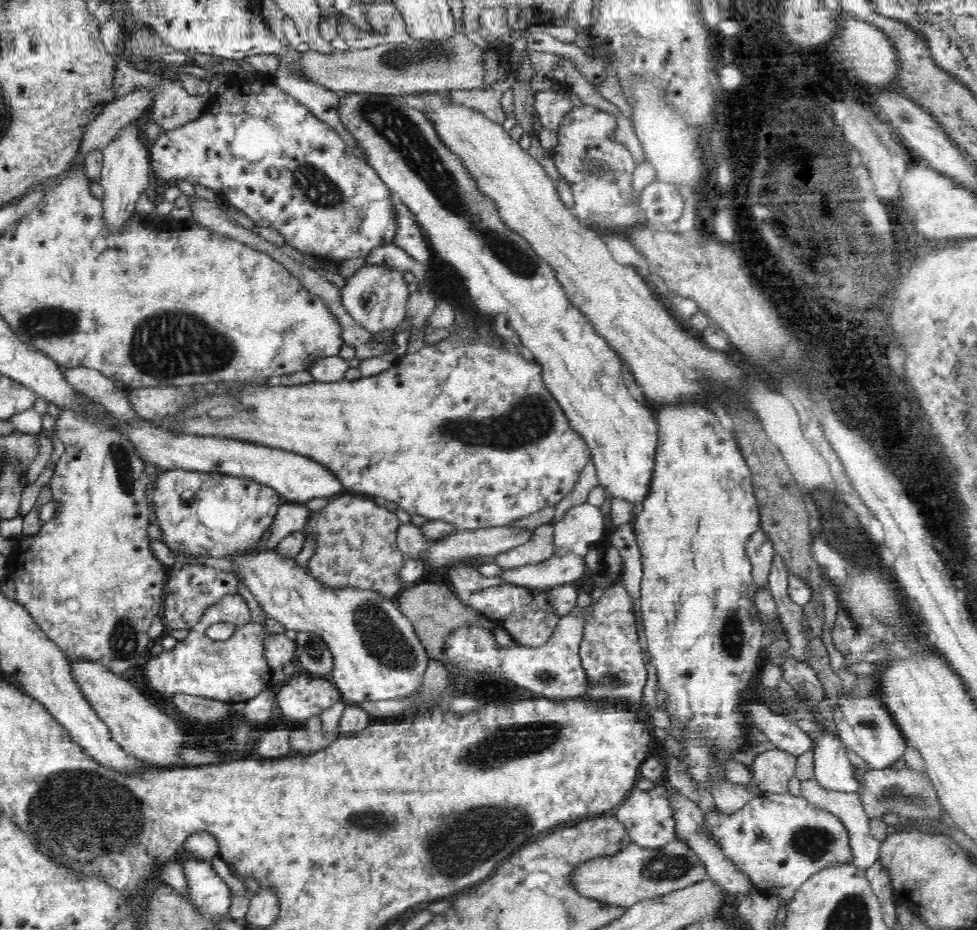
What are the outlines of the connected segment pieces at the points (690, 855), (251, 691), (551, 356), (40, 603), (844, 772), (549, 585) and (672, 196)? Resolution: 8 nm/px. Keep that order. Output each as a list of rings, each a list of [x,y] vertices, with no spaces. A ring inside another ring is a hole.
[[[680,838],[674,839],[666,846],[647,849],[636,843],[628,844],[622,852],[610,858],[594,858],[580,864],[572,879],[580,894],[588,898],[597,898],[605,903],[629,907],[637,902],[680,890],[685,886],[708,878],[706,863],[694,852],[690,845]]]
[[[226,594],[222,599],[216,601],[212,606],[208,606],[202,615],[202,618],[189,630],[187,638],[178,641],[171,650],[163,650],[155,658],[148,658],[144,666],[144,674],[150,683],[150,686],[160,694],[172,696],[172,694],[188,693],[209,698],[210,700],[219,700],[230,704],[236,702],[246,702],[263,690],[269,688],[269,682],[273,676],[271,666],[268,664],[263,649],[263,638],[268,632],[264,624],[252,622],[252,612],[248,608],[248,602],[244,596],[238,594]],[[217,622],[233,622],[239,626],[236,634],[227,641],[213,641],[206,634],[207,628]]]
[[[342,93],[339,98],[339,112],[344,125],[352,131],[360,146],[368,151],[368,164],[380,175],[392,194],[410,207],[438,256],[454,266],[464,278],[472,306],[491,318],[498,314],[504,316],[521,337],[526,353],[542,367],[544,383],[566,413],[572,428],[588,443],[599,485],[608,490],[613,498],[642,504],[652,487],[658,423],[653,408],[640,404],[623,385],[618,352],[569,301],[553,270],[534,253],[532,246],[502,224],[493,202],[477,189],[458,157],[440,142],[426,115],[411,108],[400,95]]]
[[[94,405],[92,408],[94,416],[80,416],[71,410],[60,409],[56,417],[55,435],[57,442],[62,444],[66,450],[60,456],[60,460],[54,468],[54,475],[50,480],[53,491],[52,500],[58,502],[56,517],[51,522],[46,522],[35,535],[19,536],[15,539],[13,551],[7,556],[7,576],[12,576],[14,586],[16,586],[15,602],[21,604],[29,613],[34,622],[54,641],[66,656],[73,662],[94,662],[102,665],[105,669],[118,675],[122,675],[126,670],[138,662],[138,658],[146,652],[147,644],[151,638],[148,637],[148,628],[151,622],[160,612],[162,606],[162,594],[166,588],[164,580],[164,565],[156,558],[151,549],[151,541],[148,536],[149,514],[151,504],[149,501],[149,476],[145,473],[147,468],[136,455],[134,446],[128,442],[121,434],[112,432],[107,425],[101,424],[99,420],[108,412],[101,405]]]
[[[804,697],[798,698],[795,711],[790,713],[798,726],[814,741],[814,772],[813,777],[820,785],[820,788],[828,792],[854,792],[859,790],[857,782],[854,780],[851,771],[851,764],[846,757],[846,746],[840,738],[825,730],[822,725],[818,724],[814,717],[815,712],[810,709],[808,700]]]
[[[572,552],[554,553],[548,560],[519,569],[503,570],[505,583],[519,585],[528,589],[545,591],[563,585],[572,585],[586,572],[584,557]]]
[[[655,180],[644,188],[638,206],[646,214],[644,223],[648,228],[677,234],[676,222],[684,210],[684,199],[678,189]]]

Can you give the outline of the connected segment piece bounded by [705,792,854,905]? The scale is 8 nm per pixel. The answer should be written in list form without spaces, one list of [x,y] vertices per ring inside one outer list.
[[[762,793],[734,814],[706,812],[706,822],[720,841],[724,853],[750,875],[762,895],[774,895],[790,904],[800,886],[811,876],[832,865],[853,864],[854,851],[844,823],[803,796]]]

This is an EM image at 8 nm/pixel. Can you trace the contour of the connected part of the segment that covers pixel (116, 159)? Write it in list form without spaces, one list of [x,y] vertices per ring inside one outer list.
[[[138,120],[126,123],[103,148],[103,165],[99,181],[104,190],[104,219],[108,227],[119,231],[128,218],[136,214],[134,208],[140,194],[148,187],[151,172],[151,152]]]

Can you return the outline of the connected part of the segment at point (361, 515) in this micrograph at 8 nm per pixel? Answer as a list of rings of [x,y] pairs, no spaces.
[[[343,493],[335,498],[328,499],[328,504],[326,504],[322,510],[318,510],[318,512],[311,512],[309,514],[309,518],[306,520],[305,526],[301,531],[305,538],[312,538],[313,541],[313,551],[306,566],[307,573],[310,577],[314,578],[314,581],[320,583],[324,589],[332,591],[343,589],[372,591],[372,593],[378,594],[381,598],[395,600],[396,597],[406,588],[402,578],[402,573],[400,573],[403,570],[404,562],[406,562],[406,556],[400,550],[397,543],[400,526],[401,523],[399,522],[398,516],[396,516],[395,512],[392,513],[388,509],[383,508],[383,506],[376,504],[376,501],[372,500],[370,497],[361,496],[360,494]]]

